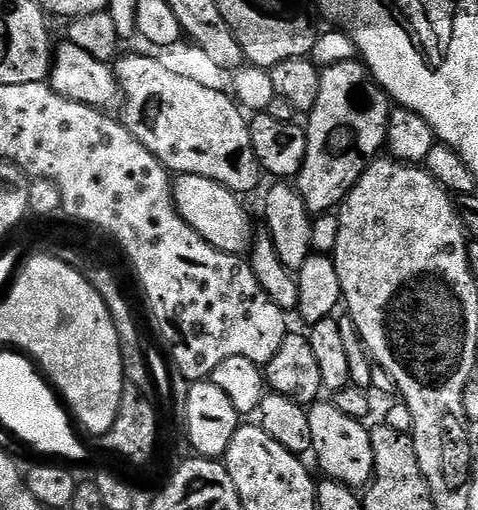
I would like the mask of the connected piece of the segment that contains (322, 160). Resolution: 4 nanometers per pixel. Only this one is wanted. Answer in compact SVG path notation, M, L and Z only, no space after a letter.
M362 60L337 63L320 72L317 99L305 117L307 150L297 178L299 194L312 214L323 215L342 206L348 191L376 160L375 152L384 148L392 108L387 92L373 80Z

